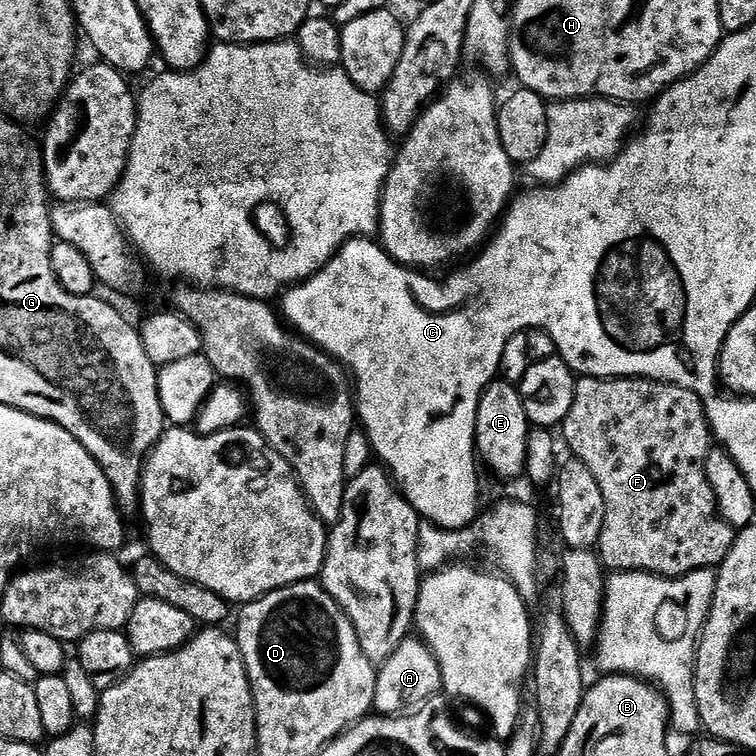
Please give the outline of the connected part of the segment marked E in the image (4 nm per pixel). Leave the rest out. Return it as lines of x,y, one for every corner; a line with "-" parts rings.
497,378
488,385
482,394
476,419
476,450
481,461
484,460
500,476
525,475
526,446
530,425
524,398
519,387
509,380

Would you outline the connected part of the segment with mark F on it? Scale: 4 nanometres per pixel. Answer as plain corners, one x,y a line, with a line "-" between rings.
582,376
576,382
574,406
562,425
564,440
568,443
571,455
582,461
594,474
598,487
602,490
602,498
606,502
606,522
602,526
598,555
605,567
613,573
618,572
652,572
655,576
675,578
685,576
688,572
697,572
699,568
715,569
723,564
724,559
730,554
732,544
736,541
737,533
731,524
726,524
716,507
716,495
708,481
706,462
708,453
714,444
712,429
708,422
708,413
704,401
696,392
686,390
677,384
666,384
662,380
646,380
622,376
619,378
605,378
602,376

